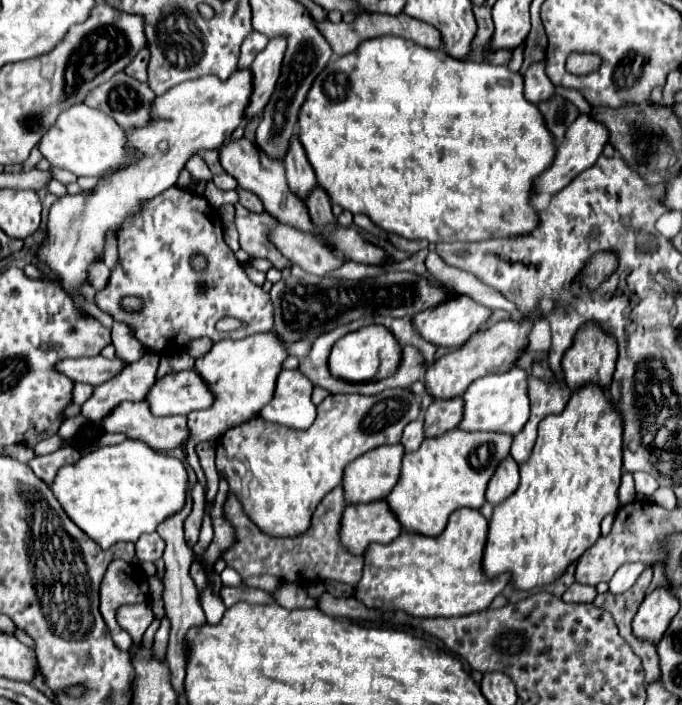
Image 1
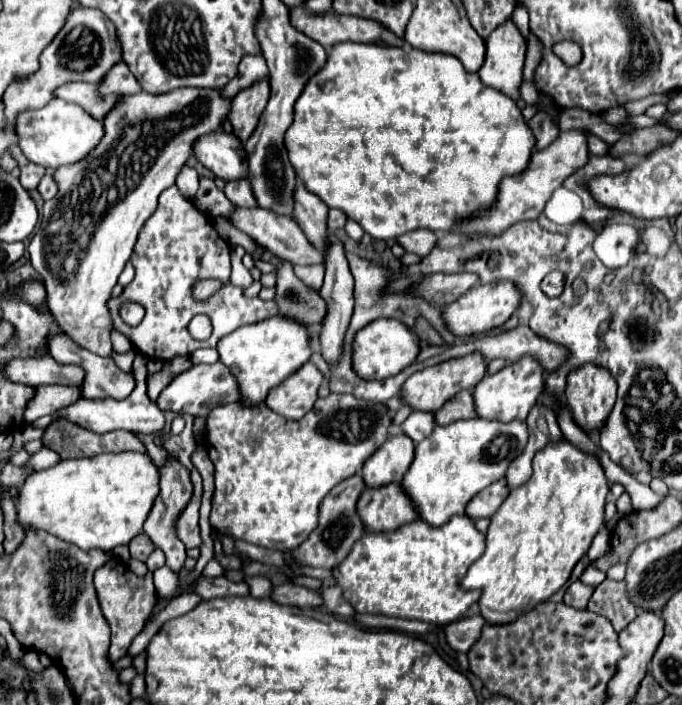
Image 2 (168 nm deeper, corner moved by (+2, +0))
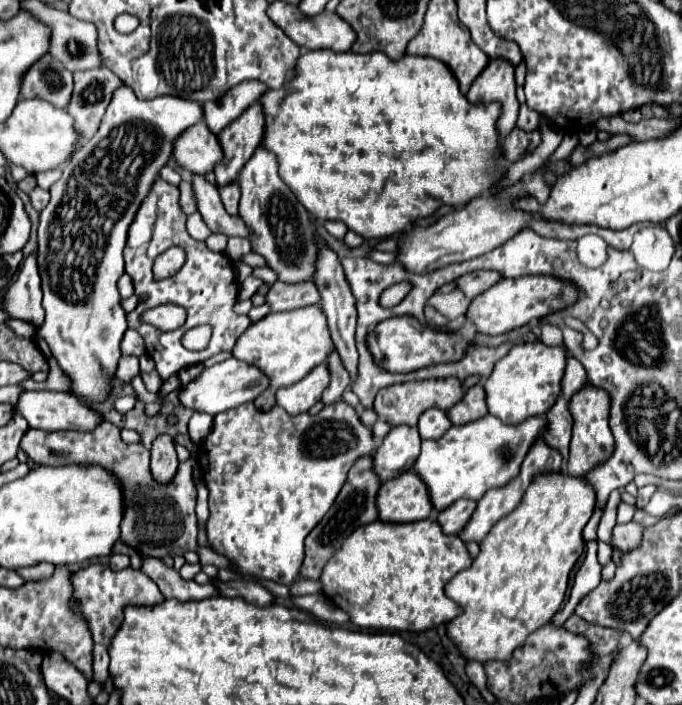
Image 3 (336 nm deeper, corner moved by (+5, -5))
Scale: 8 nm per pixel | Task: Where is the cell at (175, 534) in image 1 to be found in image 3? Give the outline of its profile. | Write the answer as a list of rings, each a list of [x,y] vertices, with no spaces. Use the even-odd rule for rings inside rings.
[[[169,434],[157,436],[151,446],[151,472],[155,480],[161,484],[171,482],[171,478],[177,472],[177,466],[179,466],[179,460],[177,460],[173,438]]]

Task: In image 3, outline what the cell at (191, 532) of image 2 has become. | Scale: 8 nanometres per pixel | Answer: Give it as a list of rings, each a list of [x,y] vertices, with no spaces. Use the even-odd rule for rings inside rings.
[[[103,420],[95,430],[59,430],[45,432],[29,428],[21,440],[21,450],[31,462],[39,466],[69,466],[69,464],[97,464],[111,474],[117,474],[123,494],[123,520],[121,542],[139,554],[151,558],[179,556],[197,546],[197,516],[195,498],[197,490],[191,480],[191,466],[195,458],[179,464],[179,470],[169,486],[155,482],[149,470],[149,450],[143,444],[125,444],[119,436],[119,428]]]

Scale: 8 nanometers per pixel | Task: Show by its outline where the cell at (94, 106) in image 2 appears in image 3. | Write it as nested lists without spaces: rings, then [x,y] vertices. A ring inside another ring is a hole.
[[[45,54],[25,70],[19,94],[21,98],[41,98],[57,108],[65,108],[69,104],[71,90],[71,72],[65,66],[59,66],[51,54]]]

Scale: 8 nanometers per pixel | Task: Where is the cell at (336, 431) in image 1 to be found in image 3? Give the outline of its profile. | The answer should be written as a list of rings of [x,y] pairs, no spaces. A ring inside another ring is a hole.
[[[347,402],[325,406],[315,416],[291,416],[281,406],[259,412],[253,404],[217,414],[213,430],[203,442],[203,480],[209,490],[207,542],[211,550],[225,556],[237,574],[291,586],[303,564],[303,540],[331,508],[353,462],[369,452],[373,452],[371,430],[361,424]]]

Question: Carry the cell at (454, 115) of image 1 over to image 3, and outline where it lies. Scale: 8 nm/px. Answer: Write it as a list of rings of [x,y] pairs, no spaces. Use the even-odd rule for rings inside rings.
[[[311,50],[301,54],[295,66],[295,76],[285,82],[279,90],[267,90],[261,98],[263,114],[265,114],[265,136],[263,136],[263,148],[273,152],[279,162],[279,176],[281,180],[291,188],[291,192],[297,196],[297,200],[307,208],[307,212],[325,222],[325,220],[339,220],[345,222],[349,230],[361,234],[363,238],[387,238],[401,234],[405,228],[409,228],[417,218],[431,216],[439,206],[451,204],[451,206],[463,206],[471,202],[473,198],[487,192],[501,176],[503,170],[497,164],[497,158],[501,156],[499,142],[497,142],[497,118],[501,112],[499,104],[487,104],[487,106],[475,106],[471,104],[459,90],[455,76],[451,70],[435,58],[427,56],[403,56],[401,60],[391,60],[383,52],[371,52],[371,54],[355,54],[355,52],[331,52],[331,50]]]

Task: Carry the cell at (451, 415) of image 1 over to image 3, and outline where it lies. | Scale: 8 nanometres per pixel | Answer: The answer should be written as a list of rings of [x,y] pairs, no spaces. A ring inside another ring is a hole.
[[[477,384],[465,392],[461,402],[457,402],[449,410],[449,418],[453,424],[467,424],[473,420],[479,420],[487,414],[487,402],[483,394],[483,386]]]

